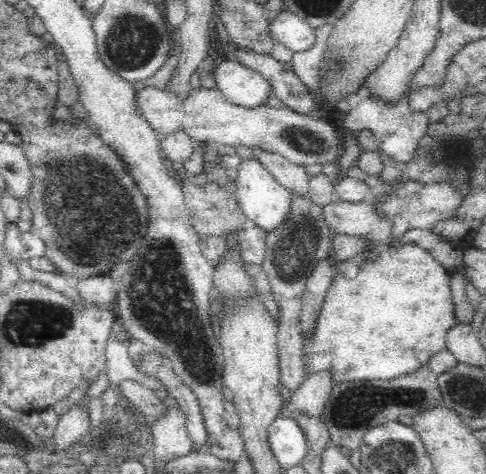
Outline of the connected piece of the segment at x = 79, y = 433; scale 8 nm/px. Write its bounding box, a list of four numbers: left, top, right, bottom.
[46,405,90,451]

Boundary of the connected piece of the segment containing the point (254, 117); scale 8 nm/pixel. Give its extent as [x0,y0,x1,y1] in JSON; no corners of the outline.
[135,86,343,166]

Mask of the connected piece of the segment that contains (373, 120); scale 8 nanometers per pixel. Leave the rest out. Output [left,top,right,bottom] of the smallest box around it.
[344,92,429,163]

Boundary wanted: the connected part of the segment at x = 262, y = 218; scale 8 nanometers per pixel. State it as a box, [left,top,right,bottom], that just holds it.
[234,159,292,231]

